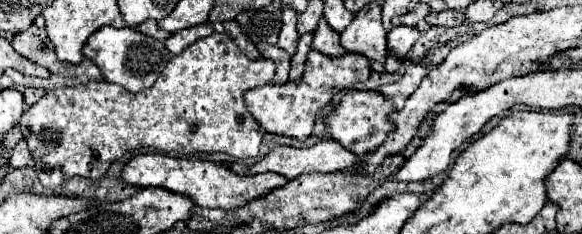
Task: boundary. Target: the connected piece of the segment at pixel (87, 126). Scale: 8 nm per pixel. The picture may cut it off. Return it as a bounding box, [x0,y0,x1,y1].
[19,32,275,188]

